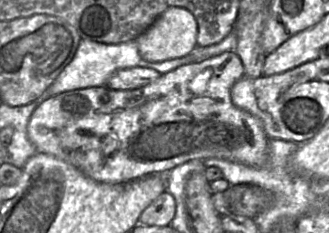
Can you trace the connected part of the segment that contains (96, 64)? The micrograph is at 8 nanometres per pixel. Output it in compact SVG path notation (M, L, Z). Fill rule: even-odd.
M81 39L71 62L60 72L56 79L46 88L47 99L76 89L105 86L110 75L123 68L145 67L156 70L160 74L166 74L183 65L194 63L190 54L161 62L149 62L144 60L138 51L136 41L127 41L119 44L106 44L88 39Z

